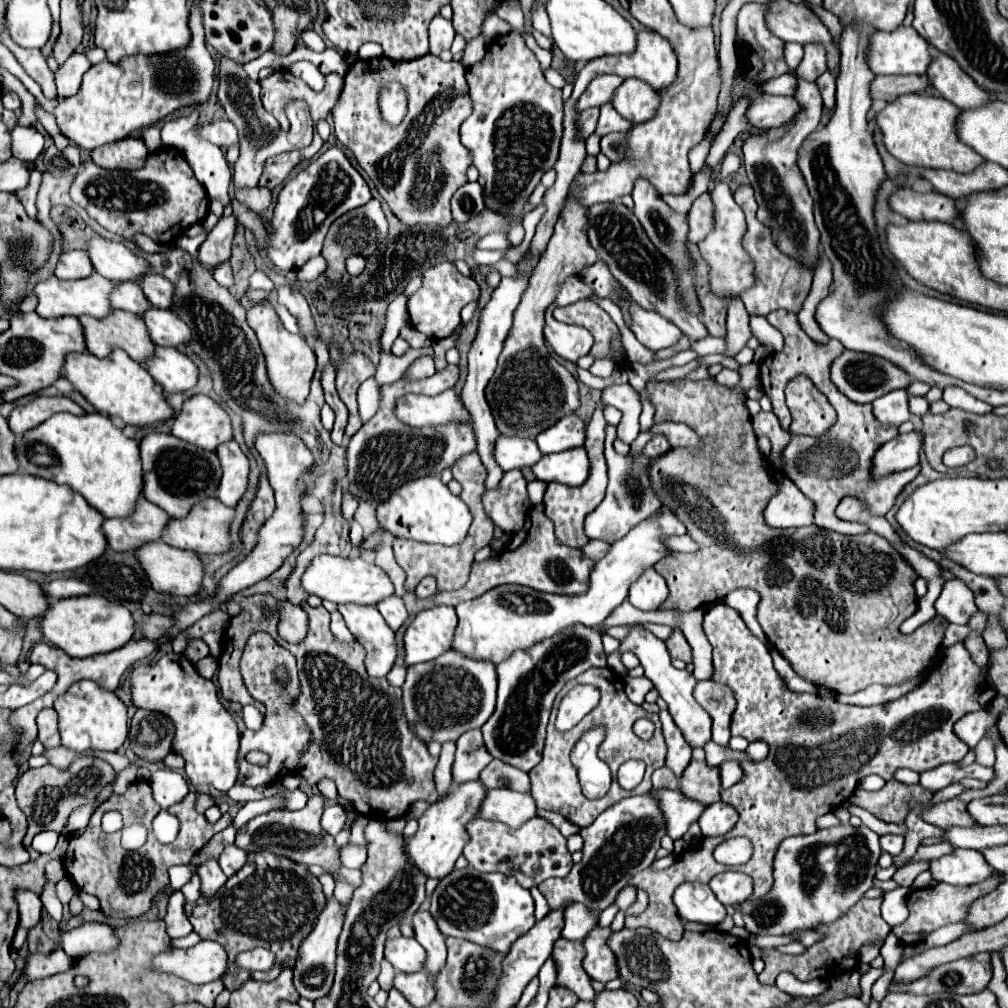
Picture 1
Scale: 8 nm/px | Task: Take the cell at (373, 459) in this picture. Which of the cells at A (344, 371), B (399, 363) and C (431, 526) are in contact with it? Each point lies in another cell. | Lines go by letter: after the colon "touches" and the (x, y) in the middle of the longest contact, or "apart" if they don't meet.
A: touches (357, 432)
B: touches (392, 382)
C: touches (406, 483)

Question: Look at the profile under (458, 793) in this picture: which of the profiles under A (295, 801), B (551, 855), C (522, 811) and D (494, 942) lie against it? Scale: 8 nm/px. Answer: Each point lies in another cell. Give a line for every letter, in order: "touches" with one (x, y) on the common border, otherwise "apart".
A: apart
B: touches (468, 833)
C: touches (481, 802)
D: touches (447, 874)

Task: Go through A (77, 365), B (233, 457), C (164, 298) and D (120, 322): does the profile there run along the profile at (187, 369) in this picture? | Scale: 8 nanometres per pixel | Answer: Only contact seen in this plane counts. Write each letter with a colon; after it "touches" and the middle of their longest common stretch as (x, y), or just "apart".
A: touches (153, 378)
B: apart
C: apart
D: touches (150, 357)

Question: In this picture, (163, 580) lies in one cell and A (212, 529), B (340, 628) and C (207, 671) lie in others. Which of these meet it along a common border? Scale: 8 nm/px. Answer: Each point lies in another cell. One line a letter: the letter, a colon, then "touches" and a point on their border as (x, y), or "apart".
A: touches (179, 547)
B: apart
C: apart

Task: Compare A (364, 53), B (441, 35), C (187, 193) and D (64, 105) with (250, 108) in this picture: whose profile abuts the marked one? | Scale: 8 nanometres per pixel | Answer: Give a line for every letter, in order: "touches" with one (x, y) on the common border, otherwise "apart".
A: apart
B: apart
C: apart
D: touches (215, 70)

